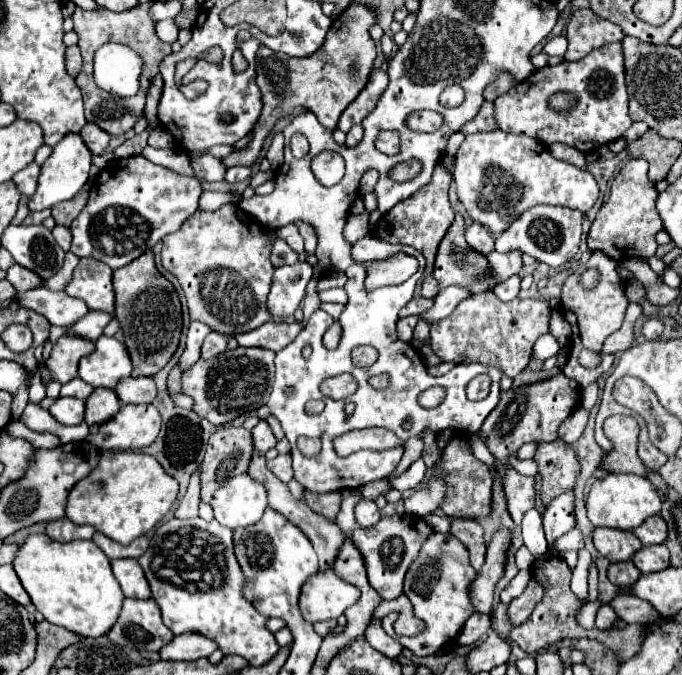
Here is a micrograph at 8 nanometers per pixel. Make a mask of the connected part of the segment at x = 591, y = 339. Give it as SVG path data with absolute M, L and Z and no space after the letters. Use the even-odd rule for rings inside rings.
M592 252L590 260L588 260L588 268L596 268L600 278L598 278L598 284L594 290L588 290L582 286L580 282L580 276L582 276L582 268L576 270L574 274L568 276L568 280L564 282L564 288L562 288L562 306L566 308L566 320L574 326L574 338L572 338L572 350L570 350L570 358L564 366L564 374L568 378L574 378L582 388L586 388L590 382L598 380L610 366L612 366L612 360L614 356L610 354L604 354L602 352L602 346L604 340L620 330L622 322L624 322L624 312L626 312L626 306L628 306L628 298L624 294L624 282L618 278L616 274L616 262L610 262L610 258L606 258L606 254L602 252ZM582 348L588 348L588 350L594 350L594 352L600 352L602 360L598 364L598 368L580 368L578 364L578 354Z

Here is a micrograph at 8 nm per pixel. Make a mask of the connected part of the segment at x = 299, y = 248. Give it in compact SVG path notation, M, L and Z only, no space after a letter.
M288 224L288 226L282 226L278 230L272 232L276 238L282 238L290 248L296 248L296 252L304 252L304 242L302 242L302 236L298 234L298 228L296 224Z

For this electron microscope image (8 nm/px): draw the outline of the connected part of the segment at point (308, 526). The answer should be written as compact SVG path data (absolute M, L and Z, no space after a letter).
M252 454L248 474L250 474L254 480L258 480L258 482L262 482L262 484L266 486L266 490L268 490L268 506L274 508L276 512L280 512L282 516L286 516L290 522L294 522L294 524L310 538L310 542L312 542L312 546L314 546L314 550L316 550L316 554L318 554L318 560L320 560L320 570L326 572L328 568L332 568L334 562L336 562L336 556L338 556L338 552L340 552L340 548L342 548L342 544L344 544L344 534L342 534L342 530L340 530L332 520L322 518L320 514L314 514L314 512L308 508L308 504L306 504L304 500L294 498L294 496L290 494L290 490L288 490L288 484L284 484L282 480L278 480L278 478L268 470L264 456Z

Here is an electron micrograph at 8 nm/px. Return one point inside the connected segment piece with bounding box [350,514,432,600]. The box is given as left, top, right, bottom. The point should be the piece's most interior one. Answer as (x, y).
(388, 549)

